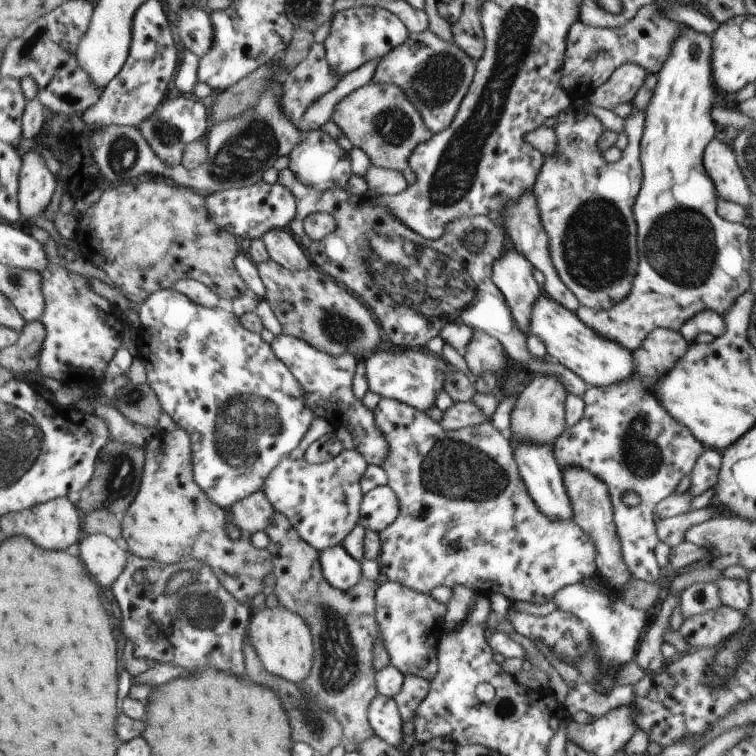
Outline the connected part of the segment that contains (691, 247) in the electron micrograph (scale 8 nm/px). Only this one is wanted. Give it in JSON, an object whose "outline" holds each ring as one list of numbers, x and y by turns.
{"outline":[[682,27,679,31,682,35,675,39,671,43,668,56,665,57,664,63,661,68,655,74,656,87,653,89,652,97,646,106,645,112,645,124,643,136,641,139,641,168,643,171,643,182,641,185,640,193,636,198,633,214,637,223,637,254,638,254,638,267,636,277,634,278,630,293,619,304,616,304,613,308,606,311,596,311,587,308,582,305,576,310,577,316,586,324,589,328,592,328,596,333,602,337,612,339,617,343,620,343,626,349,630,349,634,353,638,348,642,347,644,340,653,332,656,328,665,327,678,331,690,318,693,318,697,313,704,310,710,310,717,314,726,313,733,303,749,290,750,274,749,267,751,262,751,243,748,244,750,239,750,231,742,223,730,223,726,222,717,214,717,193,714,189,712,180,708,177,703,166,703,153,708,147,708,144,716,137,716,124,712,120,711,110,715,101,715,89,713,88,712,80,712,38,706,33,700,33,689,27]]}

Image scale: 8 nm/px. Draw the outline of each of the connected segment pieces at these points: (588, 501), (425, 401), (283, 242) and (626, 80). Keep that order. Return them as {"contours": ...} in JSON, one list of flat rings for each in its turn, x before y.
{"contours":[[[560,466,565,494,570,500,571,510,575,524,588,534,596,548,596,565,598,574,606,578,611,593,620,592,618,598,623,598,623,586,634,579,621,556,619,537,613,522,613,507,606,484,593,476,588,470,575,467]],[[384,346,365,360,365,378,368,390,373,392,375,397,398,400,428,412,430,408,437,408,434,406,436,394,444,392,443,374,450,368,453,368,452,365,444,358,438,359,431,353,410,349,394,352,392,347]],[[273,229,261,237,269,259,288,271,304,271,312,266,308,256,288,229]],[[636,64,620,66,588,99,589,108,613,110,618,104,634,102,637,92,642,87,646,70]]]}

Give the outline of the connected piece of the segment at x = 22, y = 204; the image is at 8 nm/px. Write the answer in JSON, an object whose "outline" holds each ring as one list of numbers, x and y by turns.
{"outline":[[30,150,22,158,18,200,19,209,22,212,22,222,27,224,28,218,42,214,44,208,50,204,56,182,38,152]]}

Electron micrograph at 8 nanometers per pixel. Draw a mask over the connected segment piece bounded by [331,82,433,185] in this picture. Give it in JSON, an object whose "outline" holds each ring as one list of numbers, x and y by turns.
{"outline":[[370,82,346,96,335,107,331,121,340,127,344,136,350,140,355,148,362,150,368,156,373,166,397,171,404,176,408,185,415,184,416,177,407,161,421,143,428,143,428,140,432,139,433,134,425,126,420,112,408,99,403,89,391,83,375,84]]}

